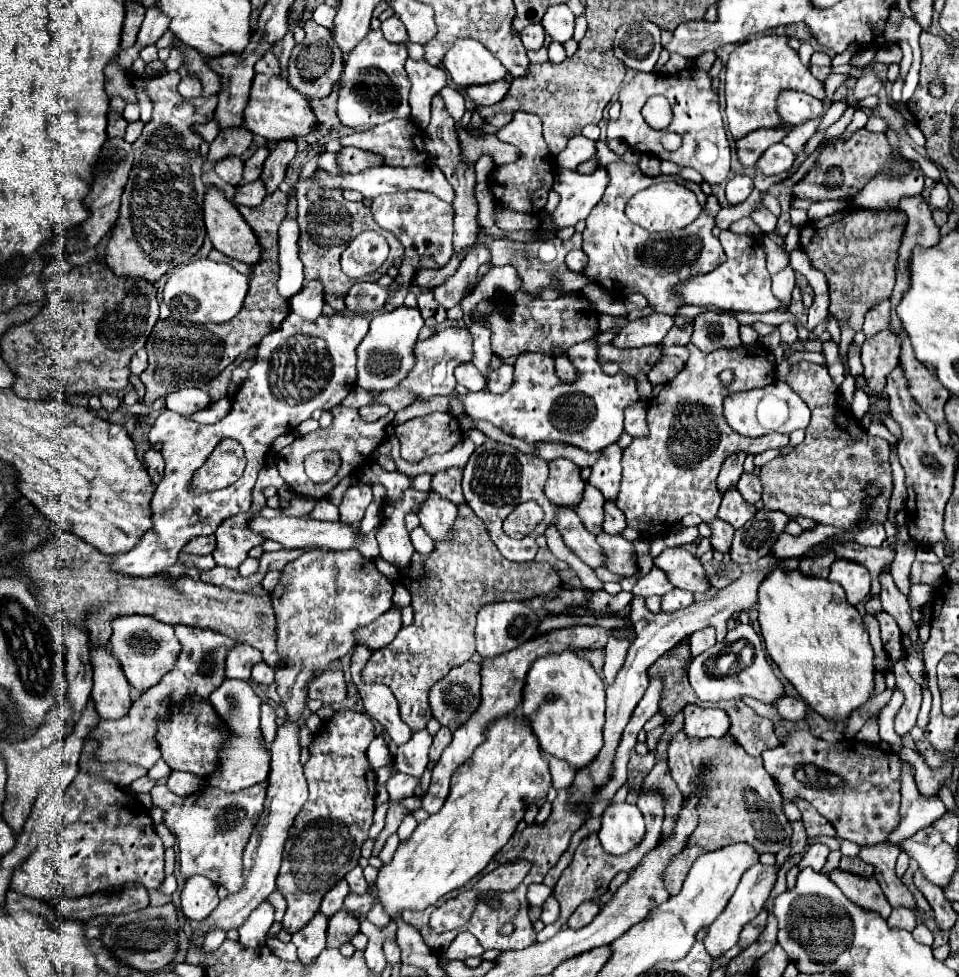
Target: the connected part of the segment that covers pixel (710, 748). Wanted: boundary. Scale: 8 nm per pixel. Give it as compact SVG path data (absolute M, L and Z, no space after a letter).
M678 733L672 737L668 745L668 761L682 795L692 791L696 771L700 771L704 759L712 759L712 771L708 771L708 783L704 783L700 803L696 805L700 817L696 831L690 835L688 847L680 851L680 855L674 855L672 863L668 863L668 871L664 871L664 887L670 895L680 891L688 869L702 853L732 843L750 843L758 853L778 853L792 837L790 821L782 813L782 795L774 779L764 771L762 757L748 755L732 735L720 739L690 739L684 733Z

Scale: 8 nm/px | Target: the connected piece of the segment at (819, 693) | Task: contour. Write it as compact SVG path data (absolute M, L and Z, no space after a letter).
M776 565L760 583L758 591L758 623L768 655L780 667L782 675L796 687L802 699L826 719L844 719L852 709L864 705L874 689L872 647L868 641L866 625L854 605L846 601L844 589L828 579L814 579L800 569L784 571Z

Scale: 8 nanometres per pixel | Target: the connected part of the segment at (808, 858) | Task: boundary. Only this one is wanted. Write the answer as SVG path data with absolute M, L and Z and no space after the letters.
M814 843L814 845L810 845L810 851L802 857L800 867L812 867L814 871L820 871L828 859L828 853L830 853L828 845Z

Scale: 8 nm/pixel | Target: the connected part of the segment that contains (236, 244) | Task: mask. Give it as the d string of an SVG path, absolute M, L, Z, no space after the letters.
M216 185L206 187L206 195L204 195L204 225L208 231L208 237L212 241L212 245L222 251L228 257L234 257L242 263L256 263L260 259L260 247L256 243L256 235L252 233L250 225L244 221L244 217L238 213L238 209L224 197L224 191Z

